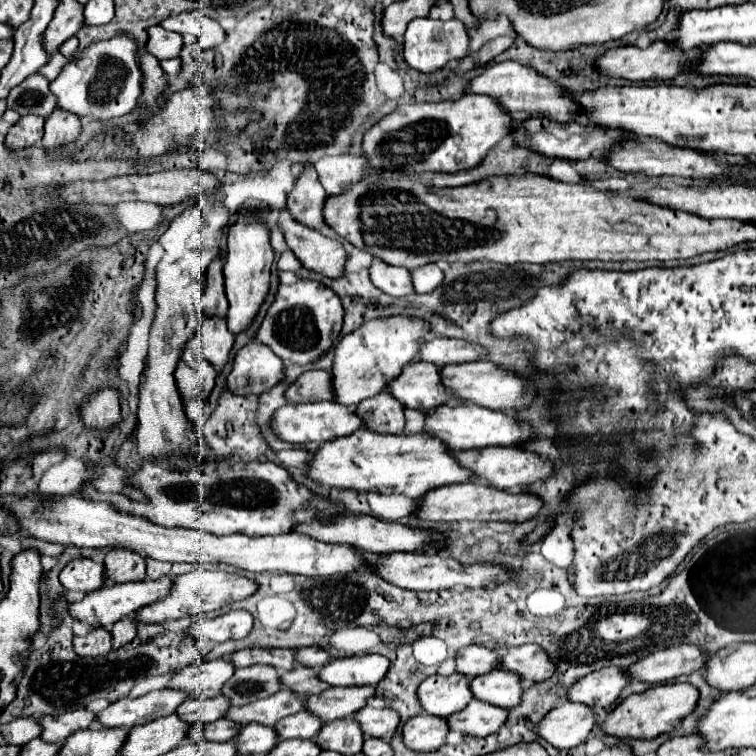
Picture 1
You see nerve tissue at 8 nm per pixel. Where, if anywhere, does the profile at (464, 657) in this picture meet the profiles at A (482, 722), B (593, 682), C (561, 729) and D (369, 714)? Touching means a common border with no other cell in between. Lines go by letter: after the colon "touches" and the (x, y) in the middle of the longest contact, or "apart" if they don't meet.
A: apart
B: apart
C: apart
D: apart

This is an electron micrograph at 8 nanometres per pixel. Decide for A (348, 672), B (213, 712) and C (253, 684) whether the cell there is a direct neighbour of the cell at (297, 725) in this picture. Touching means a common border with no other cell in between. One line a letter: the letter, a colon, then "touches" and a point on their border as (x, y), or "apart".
A: apart
B: apart
C: apart

